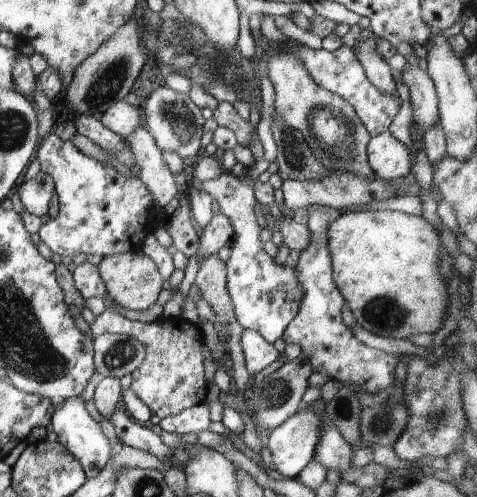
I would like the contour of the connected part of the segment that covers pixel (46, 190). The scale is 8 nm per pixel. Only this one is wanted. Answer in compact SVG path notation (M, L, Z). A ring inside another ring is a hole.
M40 171L33 178L21 180L14 191L20 196L26 212L41 217L43 214L48 214L48 204L54 194L55 186L53 178Z

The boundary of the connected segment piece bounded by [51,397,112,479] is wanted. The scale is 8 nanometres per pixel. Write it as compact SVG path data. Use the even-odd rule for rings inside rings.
M72 397L59 402L58 408L52 410L52 430L56 433L57 442L63 444L82 465L88 479L100 474L108 459L111 458L110 442L102 432L102 425L96 423L88 413L81 397Z

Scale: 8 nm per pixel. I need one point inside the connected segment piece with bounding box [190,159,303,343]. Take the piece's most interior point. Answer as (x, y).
(266, 295)

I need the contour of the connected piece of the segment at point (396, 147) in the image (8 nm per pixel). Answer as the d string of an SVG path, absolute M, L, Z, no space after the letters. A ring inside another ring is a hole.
M390 131L380 133L373 136L367 144L367 159L369 165L374 171L376 178L385 181L393 181L397 178L404 178L411 172L413 158L411 157L412 150L408 149L400 140L397 140Z

